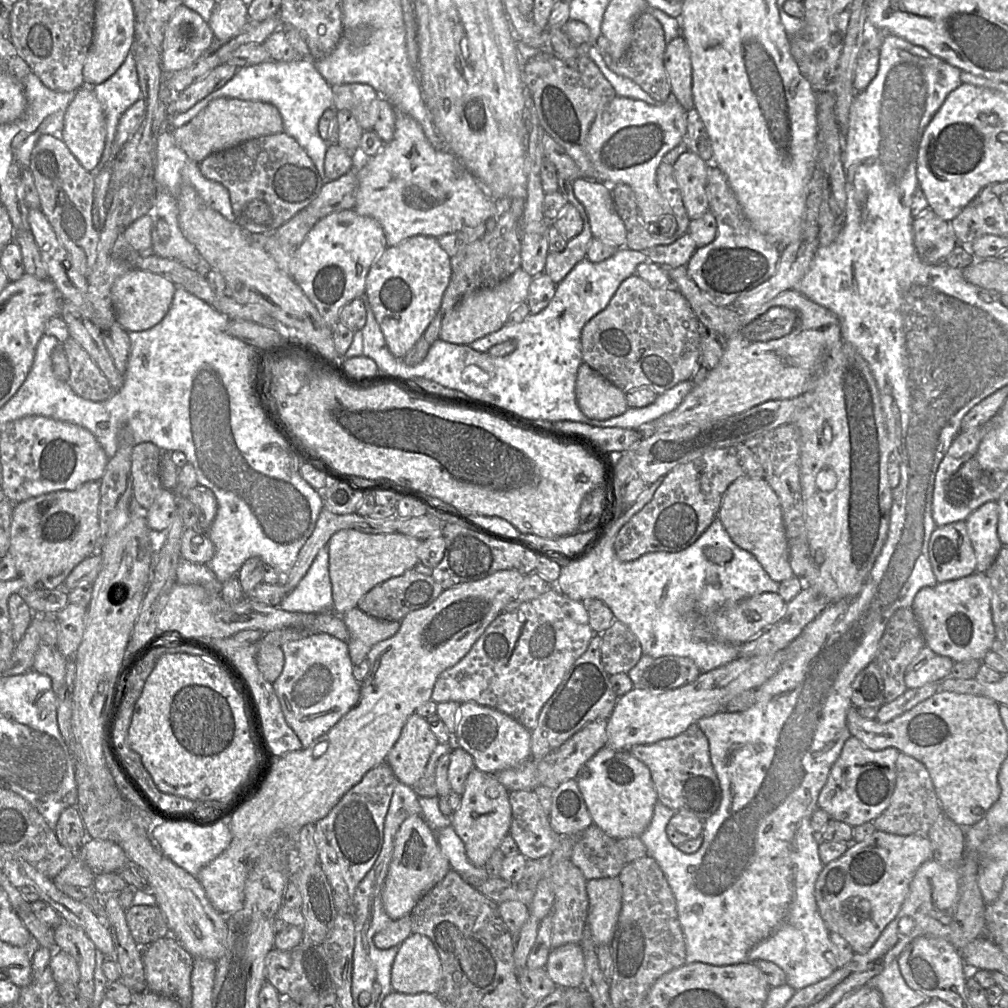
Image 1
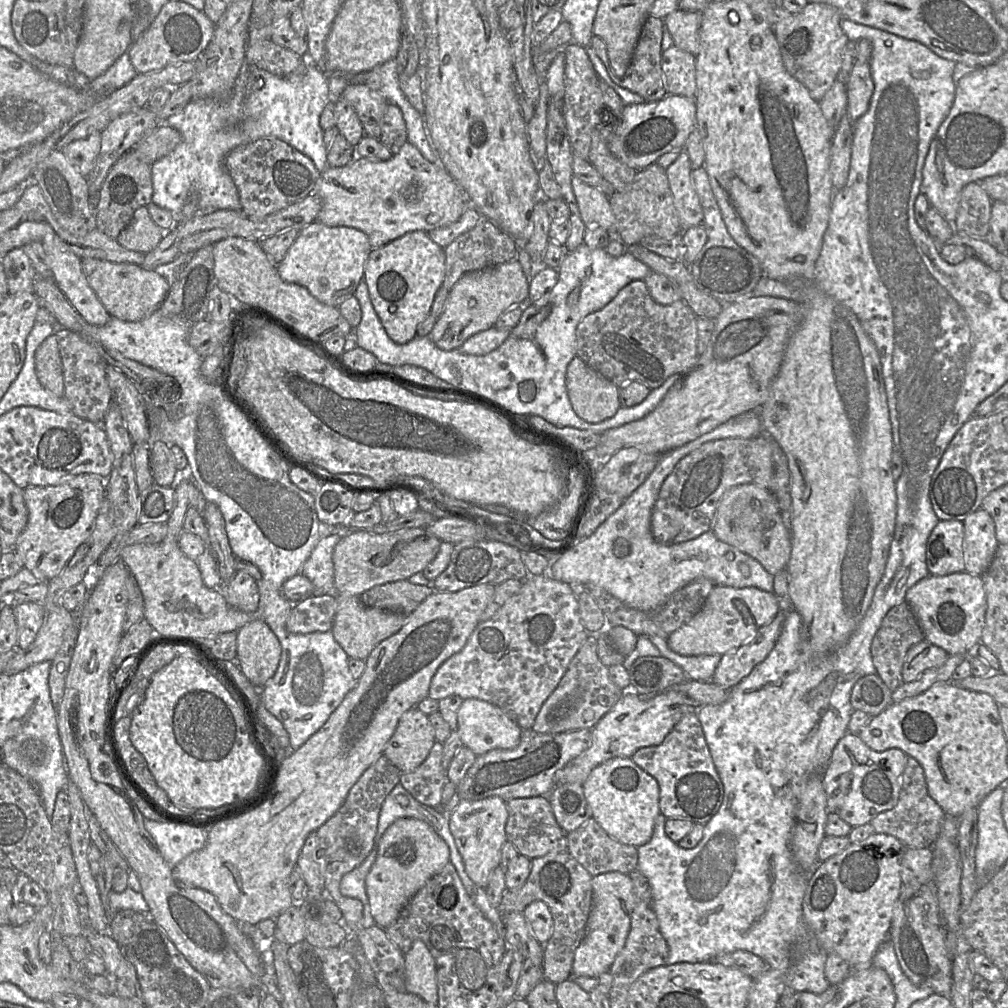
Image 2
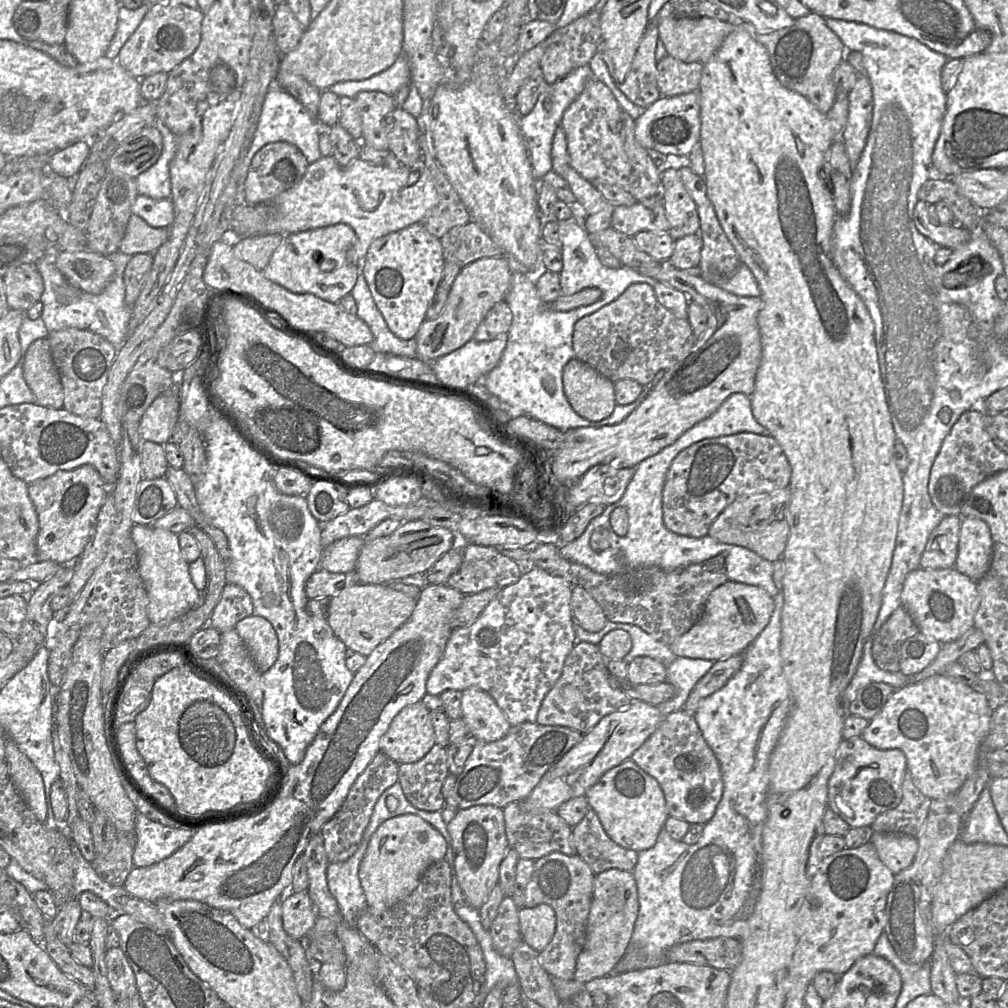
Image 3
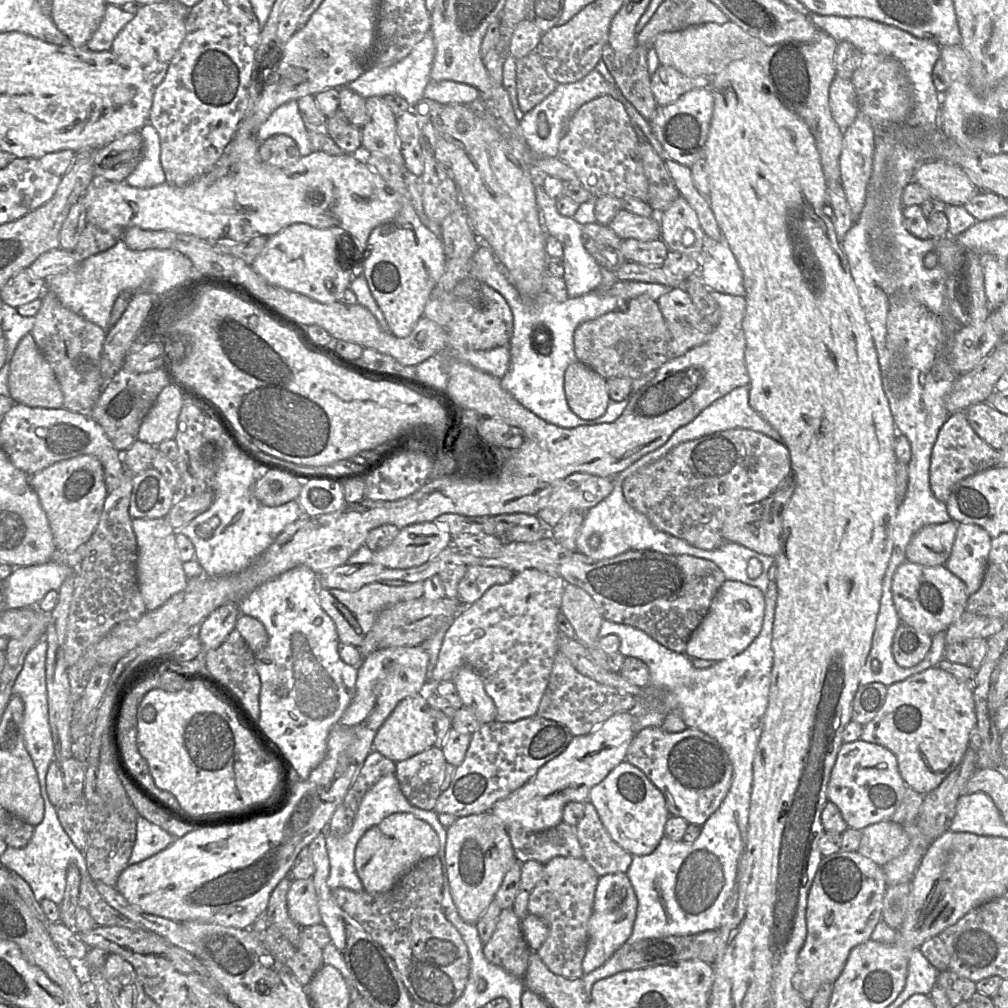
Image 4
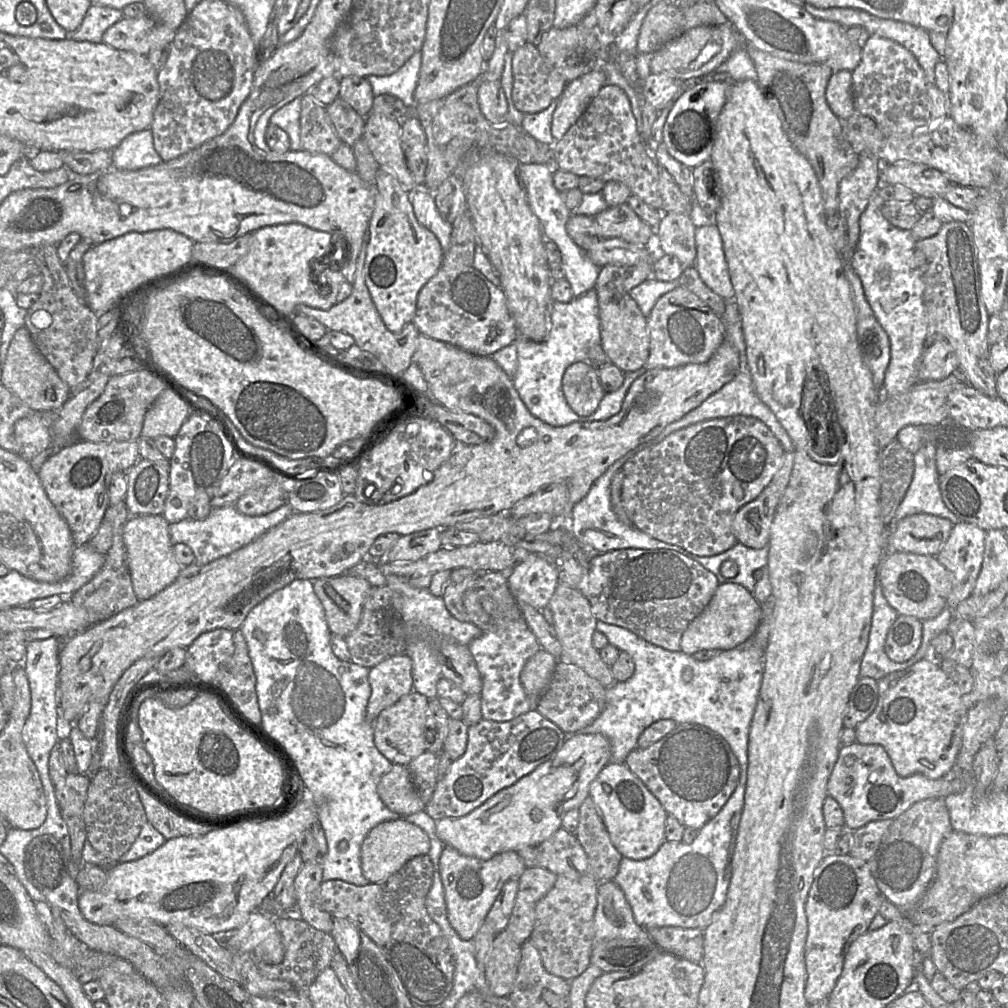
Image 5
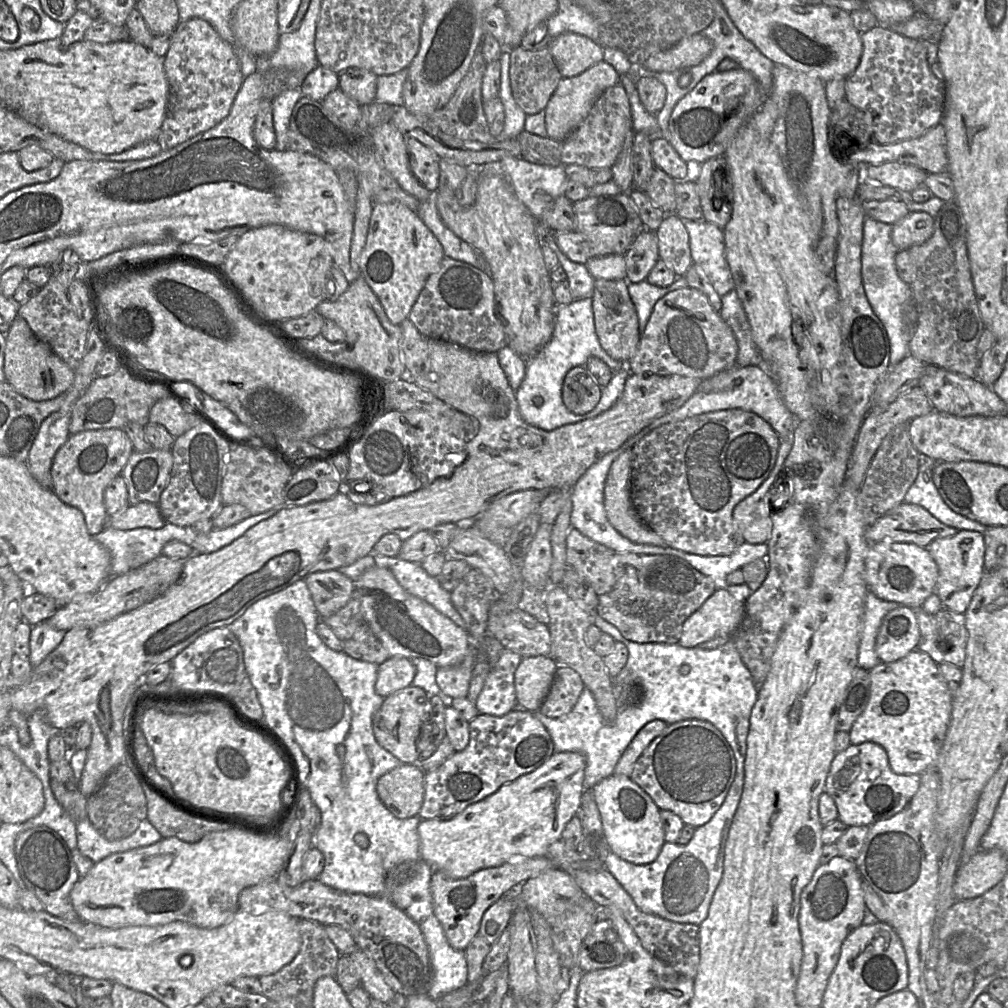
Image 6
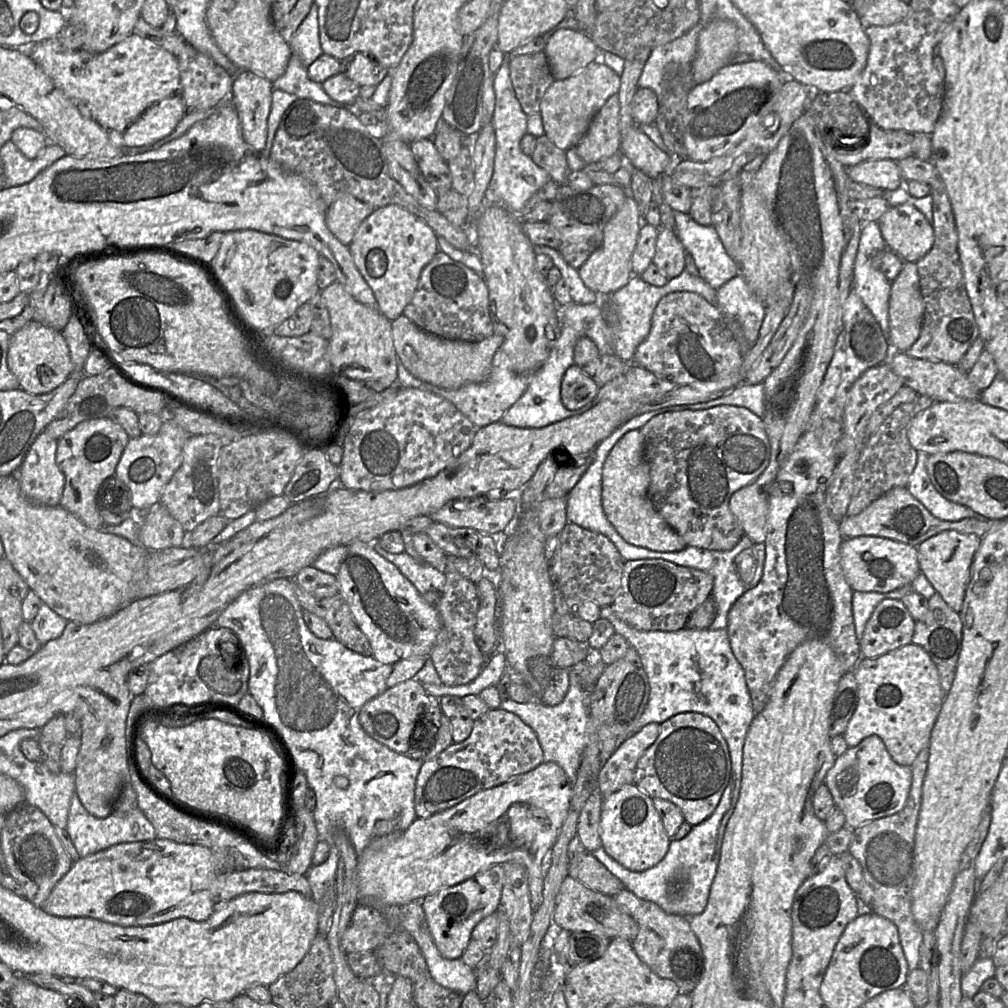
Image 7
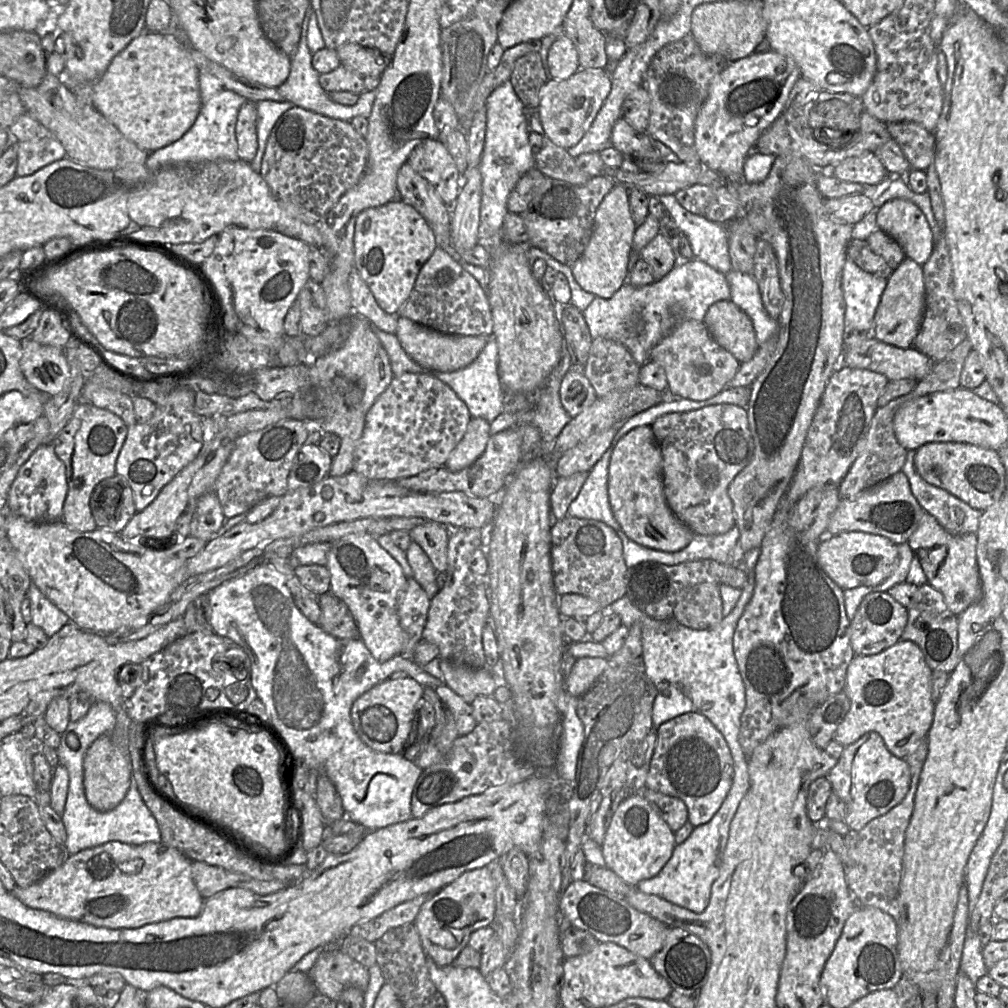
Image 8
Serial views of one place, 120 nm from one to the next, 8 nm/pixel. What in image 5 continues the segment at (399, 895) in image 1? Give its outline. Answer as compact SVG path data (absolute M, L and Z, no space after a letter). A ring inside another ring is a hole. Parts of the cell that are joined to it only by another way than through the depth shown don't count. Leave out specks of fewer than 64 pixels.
M404 818L379 823L372 828L361 846L361 869L370 884L384 882L416 856L430 850L428 835L417 825Z

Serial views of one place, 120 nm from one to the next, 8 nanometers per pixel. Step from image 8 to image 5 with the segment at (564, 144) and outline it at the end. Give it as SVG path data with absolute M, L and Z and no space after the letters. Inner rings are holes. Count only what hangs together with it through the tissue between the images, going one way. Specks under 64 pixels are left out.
M594 69L566 84L552 117L551 133L555 141L560 140L576 123L605 85L606 75L601 69Z

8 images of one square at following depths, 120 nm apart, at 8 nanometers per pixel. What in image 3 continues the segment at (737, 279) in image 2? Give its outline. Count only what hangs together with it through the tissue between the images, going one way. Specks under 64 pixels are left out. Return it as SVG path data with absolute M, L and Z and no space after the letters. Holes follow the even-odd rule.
M689 165L680 166L678 171L686 190L696 204L700 219L699 234L702 239L702 249L697 272L705 281L722 288L739 268L741 260L734 246L726 236L718 220L714 206L708 198L704 178L694 173Z

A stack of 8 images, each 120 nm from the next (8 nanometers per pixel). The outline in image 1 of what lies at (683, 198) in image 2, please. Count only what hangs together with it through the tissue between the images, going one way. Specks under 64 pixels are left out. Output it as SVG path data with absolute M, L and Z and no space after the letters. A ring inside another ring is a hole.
M689 151L681 154L673 164L674 177L691 220L701 217L709 210L706 193L709 166L710 163Z

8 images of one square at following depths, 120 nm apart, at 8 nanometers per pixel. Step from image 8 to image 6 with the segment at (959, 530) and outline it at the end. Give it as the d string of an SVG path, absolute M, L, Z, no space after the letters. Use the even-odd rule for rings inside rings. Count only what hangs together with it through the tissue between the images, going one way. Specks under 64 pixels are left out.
M920 454L920 456L917 477L907 490L903 502L923 507L947 526L983 534L986 526L954 512L944 502L933 481L933 469L937 461L924 454Z

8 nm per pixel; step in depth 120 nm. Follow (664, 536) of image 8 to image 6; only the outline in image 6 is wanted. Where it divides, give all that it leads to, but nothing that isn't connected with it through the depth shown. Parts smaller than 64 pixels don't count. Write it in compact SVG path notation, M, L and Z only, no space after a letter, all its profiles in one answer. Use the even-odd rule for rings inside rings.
M632 449L623 451L612 463L604 487L604 507L611 525L624 537L634 543L654 546L668 546L664 539L646 526L638 517L631 500Z

